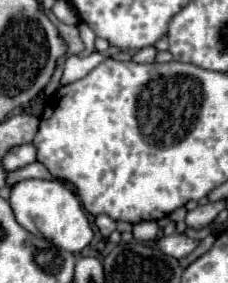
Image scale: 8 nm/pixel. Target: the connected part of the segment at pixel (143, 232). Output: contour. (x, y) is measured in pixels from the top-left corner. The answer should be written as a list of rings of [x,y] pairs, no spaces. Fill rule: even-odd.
[[[140,221],[134,225],[134,239],[136,241],[152,241],[158,233],[158,223],[156,221]]]

